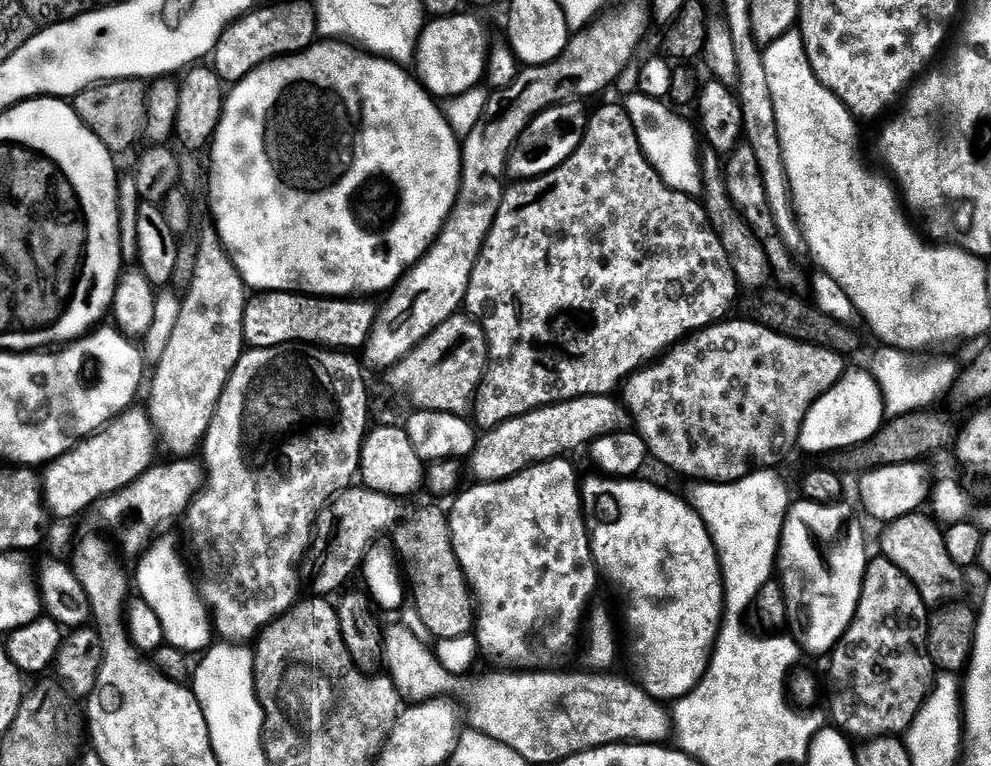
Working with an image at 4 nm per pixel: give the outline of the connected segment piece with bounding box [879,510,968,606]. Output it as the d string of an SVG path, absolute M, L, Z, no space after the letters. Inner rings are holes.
M919 510L889 523L883 529L885 532L880 540L879 551L887 560L894 562L894 566L898 566L898 570L902 570L910 582L914 582L925 604L951 606L965 599L963 596L968 588L968 580L964 576L967 575L965 569L959 568L946 550L944 528L931 515L923 514Z

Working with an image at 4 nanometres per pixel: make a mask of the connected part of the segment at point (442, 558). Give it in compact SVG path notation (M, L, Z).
M424 508L408 522L401 523L395 536L394 548L410 589L410 600L427 635L436 636L437 641L469 635L476 627L478 605L472 585L454 554L449 513L445 509L443 512L440 508Z

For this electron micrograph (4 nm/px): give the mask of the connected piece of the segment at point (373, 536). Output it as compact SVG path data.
M353 486L324 509L322 516L332 528L337 528L336 536L340 540L324 540L315 545L314 552L320 555L320 565L316 568L316 592L320 598L331 597L331 592L339 593L344 583L352 575L361 571L364 557L372 545L381 539L383 532L391 533L401 523L404 508L399 499L375 492L363 486Z

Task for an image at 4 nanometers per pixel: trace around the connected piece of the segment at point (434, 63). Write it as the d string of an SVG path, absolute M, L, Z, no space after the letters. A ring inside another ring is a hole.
M442 16L432 18L424 25L420 40L416 43L414 68L418 79L433 97L460 98L485 79L488 70L490 43L484 24L476 16Z

